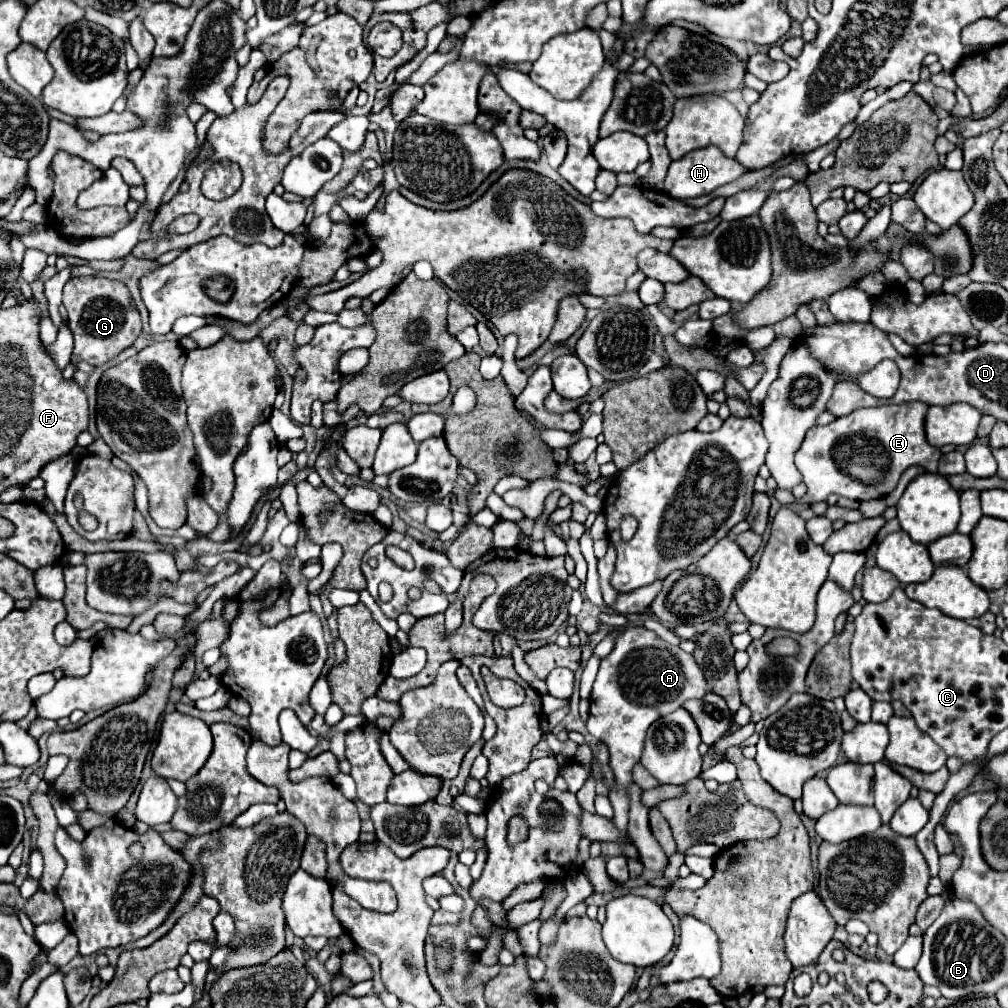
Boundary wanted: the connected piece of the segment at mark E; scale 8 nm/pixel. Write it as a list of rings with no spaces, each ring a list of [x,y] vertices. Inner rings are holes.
[[[903,402],[903,404],[887,404],[887,406],[875,406],[875,408],[859,408],[847,416],[841,416],[833,420],[827,426],[813,426],[799,452],[795,454],[795,464],[799,472],[803,474],[803,482],[807,486],[805,504],[823,502],[829,498],[829,494],[839,494],[853,500],[873,500],[883,498],[891,490],[895,490],[901,474],[909,466],[923,466],[929,472],[937,472],[937,462],[941,458],[941,450],[931,446],[925,438],[925,416],[929,406],[923,402]],[[853,436],[863,436],[865,446],[855,448],[859,454],[859,464],[851,462],[845,464],[837,462],[833,458],[835,448],[847,444]],[[871,448],[875,448],[875,458],[871,456]]]

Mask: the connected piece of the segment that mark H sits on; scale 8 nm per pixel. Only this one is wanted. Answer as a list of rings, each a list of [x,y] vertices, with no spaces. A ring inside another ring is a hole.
[[[705,146],[705,148],[699,148],[699,150],[693,150],[693,152],[685,154],[677,162],[671,162],[667,178],[665,178],[665,192],[671,198],[679,198],[679,200],[697,198],[697,196],[711,194],[719,186],[729,184],[729,182],[741,178],[747,172],[749,170],[743,164],[739,164],[735,158],[727,158],[717,146]]]

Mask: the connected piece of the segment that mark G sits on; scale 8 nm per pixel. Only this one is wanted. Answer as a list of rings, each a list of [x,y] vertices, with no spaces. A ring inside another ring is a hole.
[[[103,276],[71,278],[63,288],[63,306],[67,308],[67,324],[75,338],[71,362],[83,360],[91,366],[101,366],[133,346],[141,334],[139,310],[133,306],[129,288],[119,280],[109,280]]]

